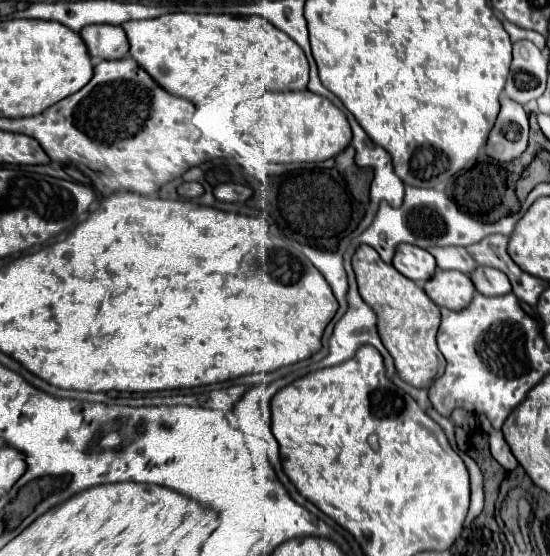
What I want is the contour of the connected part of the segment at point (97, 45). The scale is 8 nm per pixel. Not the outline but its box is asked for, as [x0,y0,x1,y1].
[80,24,130,60]

